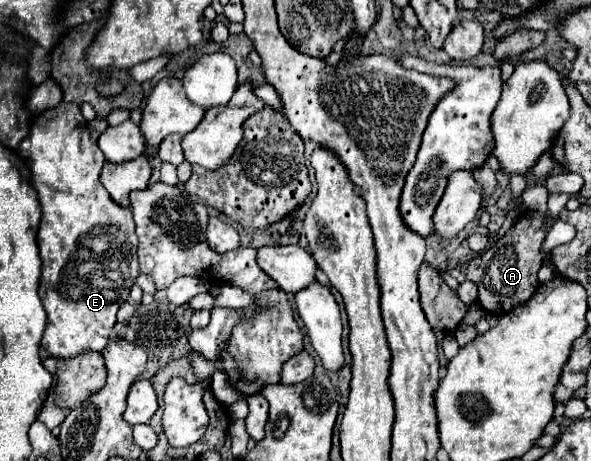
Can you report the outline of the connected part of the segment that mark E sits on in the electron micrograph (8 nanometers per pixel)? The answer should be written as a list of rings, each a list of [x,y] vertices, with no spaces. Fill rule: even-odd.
[[[59,104],[57,110],[47,110],[39,114],[43,120],[35,120],[31,126],[31,134],[21,142],[19,156],[29,162],[33,188],[39,192],[43,216],[37,234],[39,250],[41,250],[41,284],[39,298],[47,312],[47,330],[43,334],[41,346],[51,358],[71,358],[79,356],[79,352],[101,352],[107,346],[111,330],[115,326],[115,314],[119,306],[129,298],[129,290],[135,284],[139,274],[137,268],[137,236],[135,222],[129,208],[121,208],[113,204],[107,196],[103,184],[99,182],[99,172],[105,162],[97,144],[89,138],[89,130],[83,128],[85,120],[81,116],[79,106],[75,104]],[[93,242],[113,242],[113,270],[109,268],[109,260],[105,260],[105,252],[93,252],[89,244]]]

